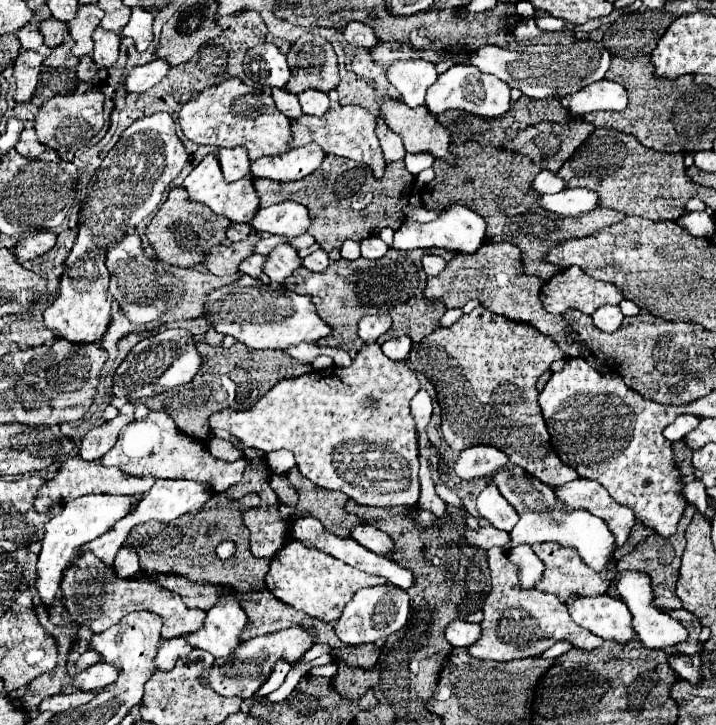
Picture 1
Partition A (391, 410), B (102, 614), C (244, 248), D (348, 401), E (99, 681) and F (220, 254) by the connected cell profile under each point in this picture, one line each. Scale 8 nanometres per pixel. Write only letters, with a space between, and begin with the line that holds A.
A D
B
C F
E

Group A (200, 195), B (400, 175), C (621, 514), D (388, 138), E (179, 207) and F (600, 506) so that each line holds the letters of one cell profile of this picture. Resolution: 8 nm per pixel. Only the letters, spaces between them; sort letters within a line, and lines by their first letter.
A
B
C F
D
E

